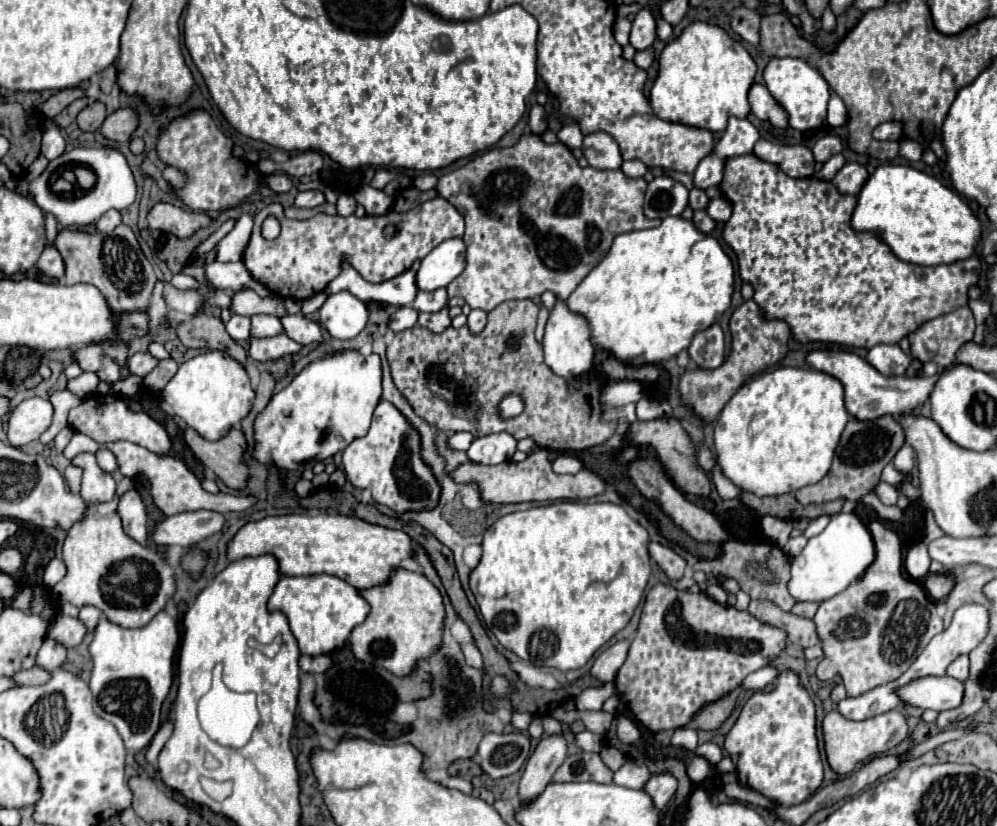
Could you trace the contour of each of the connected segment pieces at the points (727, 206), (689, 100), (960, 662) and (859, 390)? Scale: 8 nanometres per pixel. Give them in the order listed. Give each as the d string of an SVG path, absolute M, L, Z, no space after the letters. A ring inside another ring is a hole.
M721 196L721 198L717 198L717 200L711 200L711 204L709 204L709 208L707 208L707 212L709 212L709 216L713 218L713 220L717 220L717 222L727 222L729 218L731 218L731 202L725 198L725 196Z
M695 22L677 40L669 42L659 56L659 74L649 96L653 114L665 122L705 128L713 134L723 132L729 116L749 116L747 92L753 84L755 70L757 66L749 52L737 40L729 38L725 30Z
M967 654L957 656L957 658L949 664L947 674L953 676L953 678L957 678L959 682L965 682L967 676L969 676L969 656L967 656Z
M813 350L807 354L807 364L819 372L831 374L837 380L843 382L847 390L847 410L857 420L873 420L885 414L899 416L905 412L917 410L931 394L937 376L931 378L907 378L907 376L885 376L879 370L875 370L867 360L863 360L855 352L845 350Z

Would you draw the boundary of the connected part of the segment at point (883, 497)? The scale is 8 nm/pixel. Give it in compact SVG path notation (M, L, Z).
M879 482L873 490L871 490L885 506L893 506L899 500L899 490L895 486L889 486L887 482Z

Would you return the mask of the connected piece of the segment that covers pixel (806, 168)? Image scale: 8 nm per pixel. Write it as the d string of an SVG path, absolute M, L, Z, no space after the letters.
M759 140L755 144L753 154L765 162L777 164L787 176L791 178L809 178L813 176L815 158L807 146L783 146L783 144L771 144L767 140Z

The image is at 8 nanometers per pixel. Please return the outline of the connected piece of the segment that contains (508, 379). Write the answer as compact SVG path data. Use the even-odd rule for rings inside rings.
M509 300L495 306L489 312L487 326L483 328L481 334L469 332L467 326L461 328L449 326L441 334L429 334L429 330L421 330L421 326L397 332L393 342L387 346L387 358L395 386L403 392L403 396L409 400L415 412L439 430L449 432L465 430L469 416L469 412L465 410L471 408L475 410L475 420L471 426L467 426L467 430L477 438L493 432L509 432L517 440L531 436L543 448L573 450L573 452L601 444L603 440L611 438L617 428L615 420L603 420L603 408L599 400L603 384L589 372L589 376L587 374L579 376L577 378L579 386L573 386L573 394L569 392L567 380L555 376L543 362L543 350L535 338L537 314L539 306L533 300ZM509 394L521 396L525 404L525 410L515 418L503 418L499 414L499 404Z

